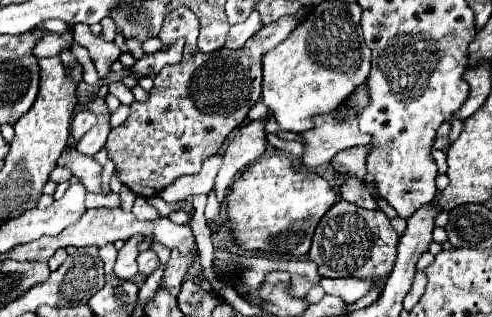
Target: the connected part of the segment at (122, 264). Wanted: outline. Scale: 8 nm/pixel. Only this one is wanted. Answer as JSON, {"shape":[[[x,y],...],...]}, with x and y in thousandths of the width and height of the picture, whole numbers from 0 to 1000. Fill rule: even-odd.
{"shape":[[[268,744],[252,776],[248,789],[240,795],[240,820],[236,820],[236,839],[232,839],[232,864],[240,877],[252,877],[252,883],[264,883],[276,858],[280,858],[280,833],[276,833],[276,814],[285,801],[280,789],[280,770],[289,763],[289,744]]]}

